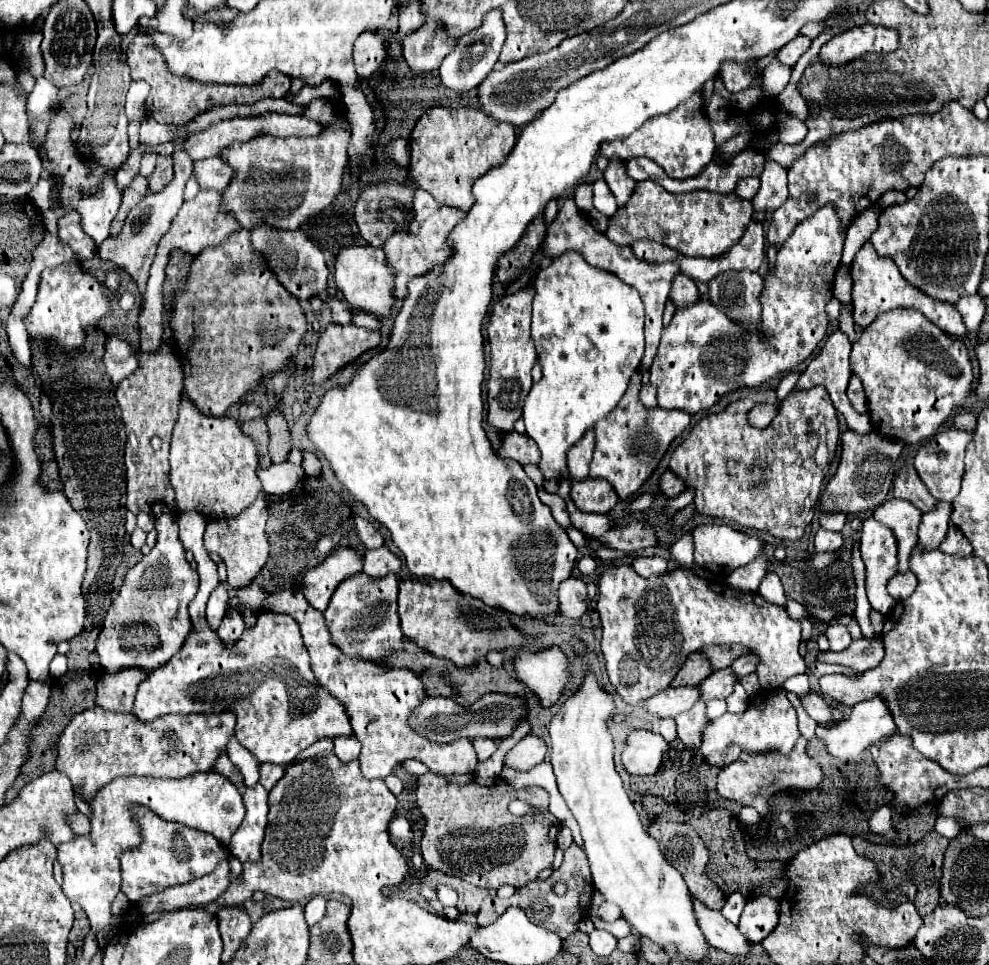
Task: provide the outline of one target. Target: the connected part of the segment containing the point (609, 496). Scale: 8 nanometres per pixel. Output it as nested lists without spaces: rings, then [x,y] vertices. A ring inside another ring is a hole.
[[[587,477],[583,481],[571,479],[571,501],[585,513],[609,513],[619,497],[605,479]]]

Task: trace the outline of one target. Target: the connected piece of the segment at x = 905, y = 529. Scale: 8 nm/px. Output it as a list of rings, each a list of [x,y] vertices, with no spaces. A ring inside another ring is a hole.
[[[887,499],[885,505],[875,509],[873,515],[879,523],[893,529],[899,543],[899,571],[909,569],[911,549],[917,545],[917,529],[921,523],[921,511],[903,499]]]

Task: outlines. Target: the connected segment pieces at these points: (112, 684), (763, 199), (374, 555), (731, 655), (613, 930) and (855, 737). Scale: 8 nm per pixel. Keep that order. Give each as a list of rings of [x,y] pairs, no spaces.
[[[123,669],[97,681],[97,705],[113,713],[129,713],[133,709],[139,683],[147,677],[143,669]]]
[[[765,161],[761,173],[761,189],[753,197],[755,211],[771,211],[783,205],[787,199],[787,169],[775,161]]]
[[[387,547],[377,549],[377,551],[365,551],[365,573],[373,579],[381,579],[389,573],[399,573],[401,571],[401,559],[391,553]]]
[[[729,645],[729,647],[705,647],[703,649],[705,655],[709,655],[709,661],[713,661],[713,669],[727,669],[737,657],[749,653],[749,649],[745,649],[743,645]]]
[[[593,911],[590,912],[588,918],[593,922],[597,929],[605,930],[617,939],[624,938],[631,932],[630,925],[623,918],[611,923],[604,922],[599,919]]]
[[[875,695],[871,699],[863,699],[859,703],[853,705],[853,713],[849,719],[837,723],[835,727],[831,729],[823,729],[823,731],[817,731],[817,737],[819,739],[825,739],[827,741],[827,751],[841,759],[843,763],[849,763],[849,761],[859,761],[863,757],[863,753],[877,741],[889,737],[893,731],[897,731],[897,725],[893,721],[893,715],[885,703],[885,699],[881,695]]]

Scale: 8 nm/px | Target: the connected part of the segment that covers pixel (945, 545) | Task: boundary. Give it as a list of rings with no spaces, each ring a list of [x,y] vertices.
[[[957,531],[957,533],[947,533],[945,541],[939,545],[939,551],[947,553],[947,555],[967,557],[967,555],[971,555],[971,545],[969,545],[967,537],[961,531]]]

